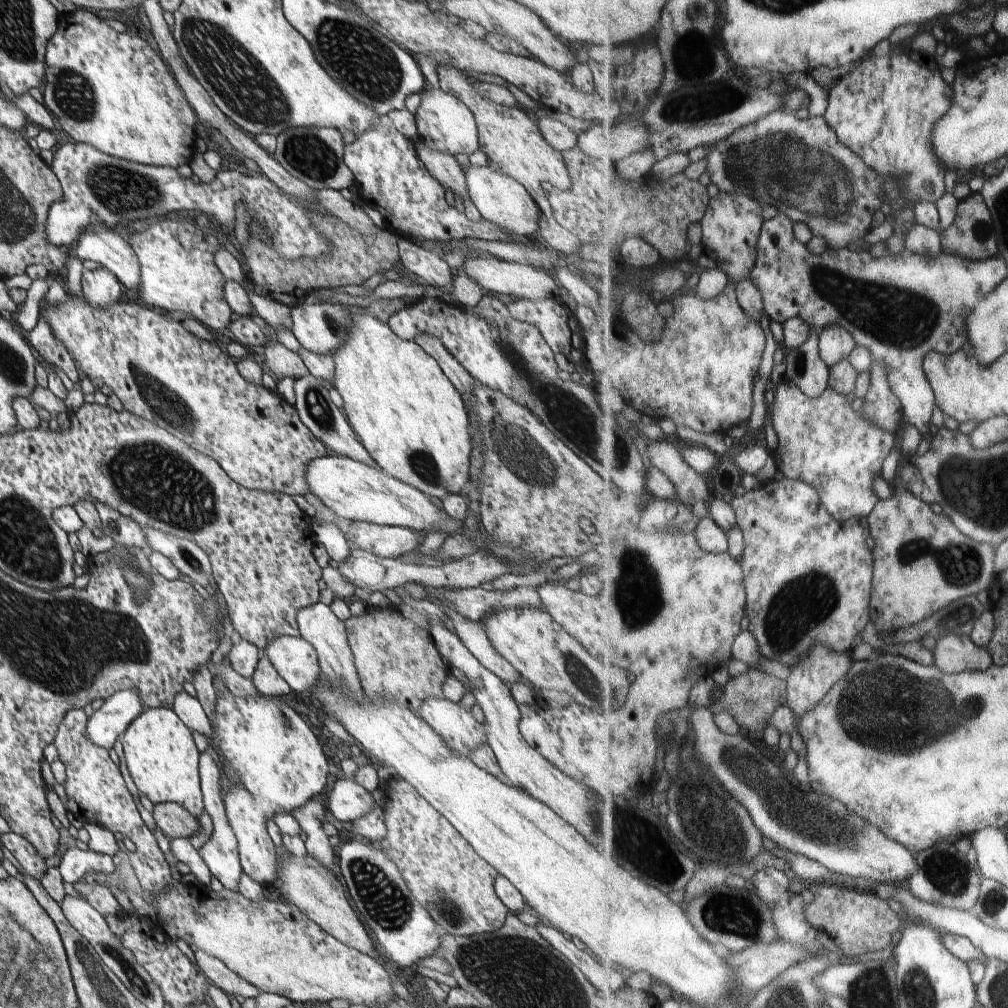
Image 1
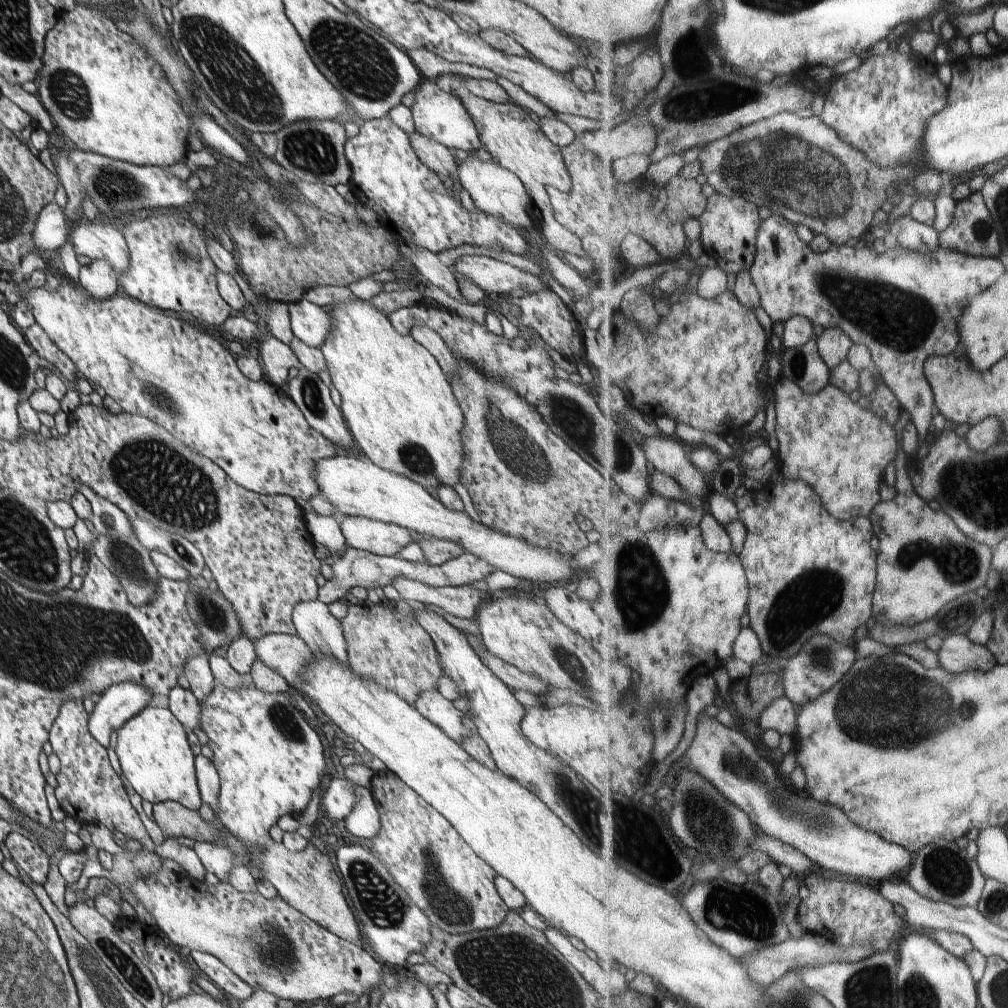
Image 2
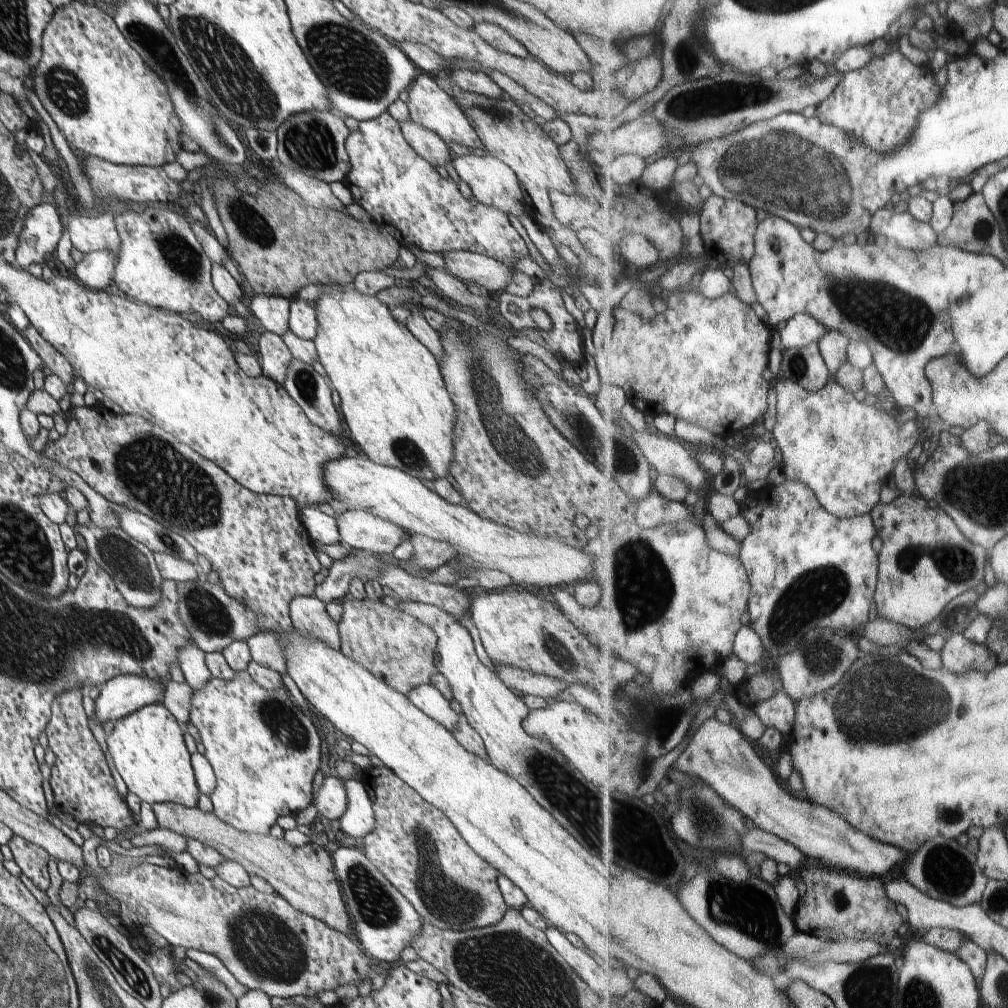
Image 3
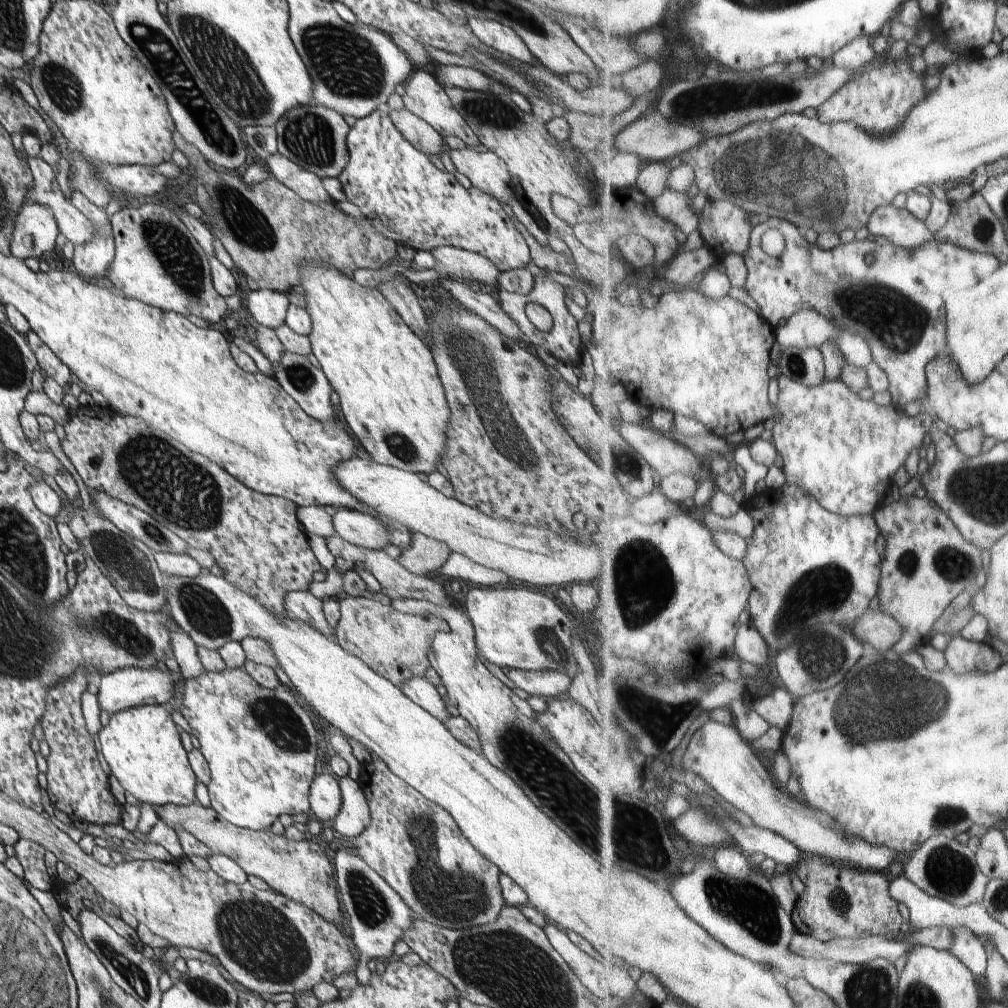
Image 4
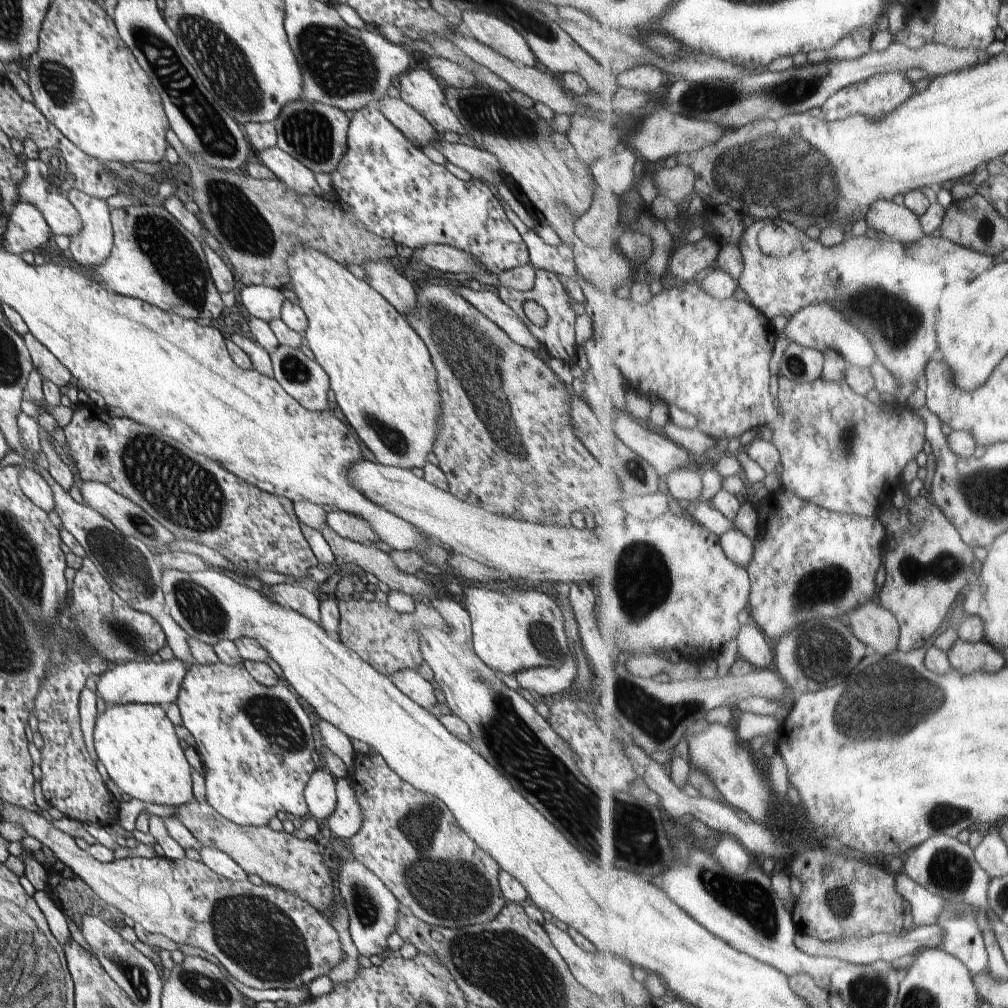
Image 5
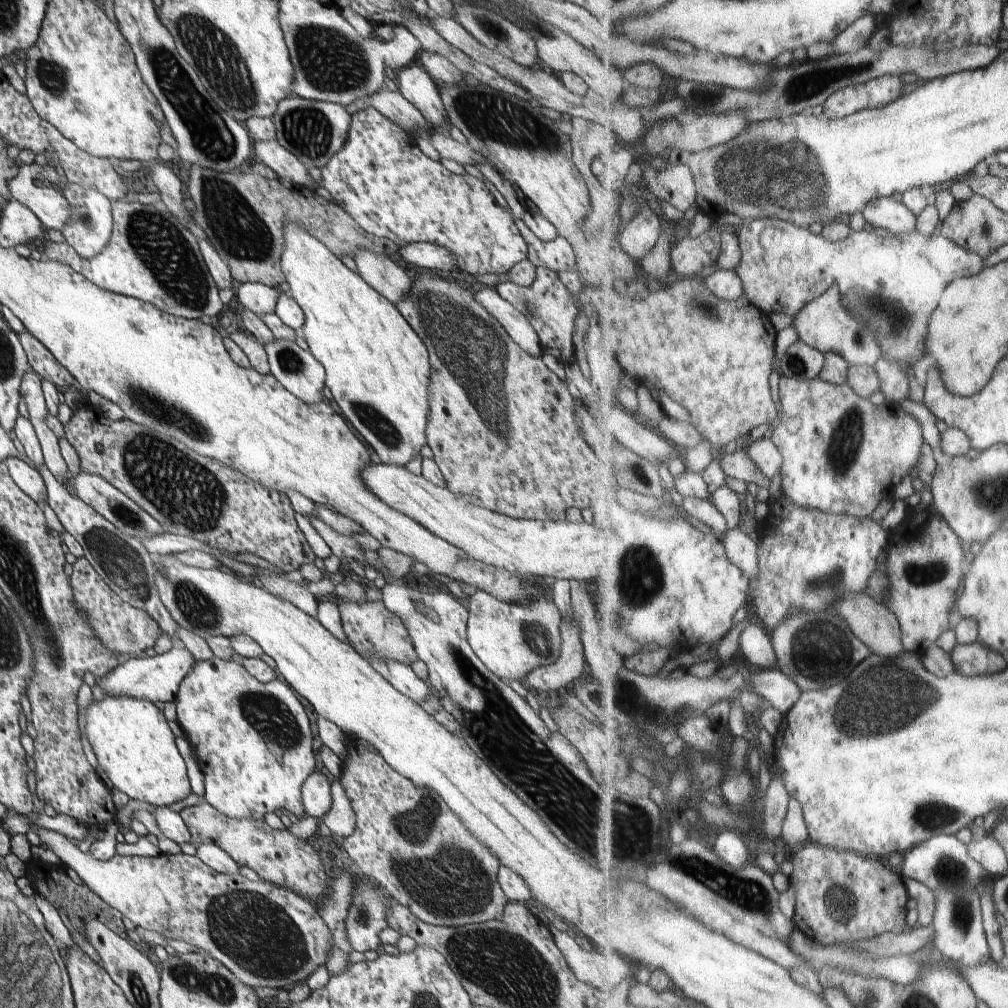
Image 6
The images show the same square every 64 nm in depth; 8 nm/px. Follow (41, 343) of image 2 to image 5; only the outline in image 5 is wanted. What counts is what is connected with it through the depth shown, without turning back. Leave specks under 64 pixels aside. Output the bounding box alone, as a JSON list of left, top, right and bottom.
[22,331,74,388]

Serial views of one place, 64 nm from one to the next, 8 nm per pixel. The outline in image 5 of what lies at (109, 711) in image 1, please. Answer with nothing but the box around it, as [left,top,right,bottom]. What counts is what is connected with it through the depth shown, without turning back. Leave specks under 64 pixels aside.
[96,658,188,707]

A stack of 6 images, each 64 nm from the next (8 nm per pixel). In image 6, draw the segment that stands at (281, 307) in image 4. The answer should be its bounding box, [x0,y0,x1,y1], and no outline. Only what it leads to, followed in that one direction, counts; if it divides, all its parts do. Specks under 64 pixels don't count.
[234,283,280,315]

